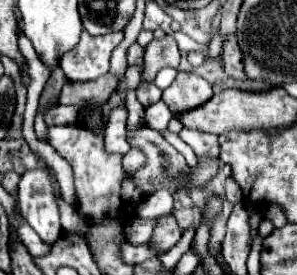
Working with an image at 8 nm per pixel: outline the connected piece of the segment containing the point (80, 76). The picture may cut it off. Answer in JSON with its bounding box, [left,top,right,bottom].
[60,30,124,82]

